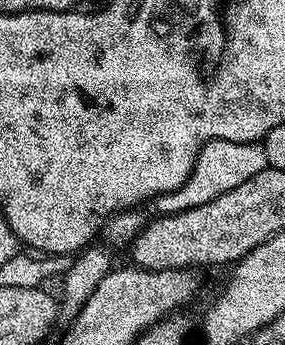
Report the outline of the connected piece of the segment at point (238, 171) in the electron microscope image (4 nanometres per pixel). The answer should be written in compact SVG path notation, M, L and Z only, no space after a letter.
M211 140L197 154L197 162L193 166L189 178L185 178L183 185L177 190L154 197L153 205L155 204L156 208L154 211L166 214L193 210L193 206L205 206L205 202L213 202L213 198L221 198L221 194L233 190L233 186L241 186L241 182L249 182L249 178L253 178L253 174L261 174L261 170L265 167L267 167L267 159L262 143L246 144L245 142L229 142L228 140Z

